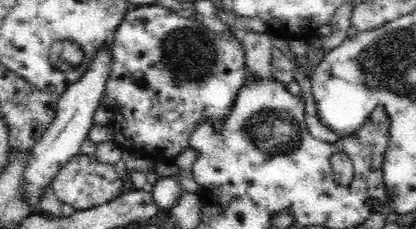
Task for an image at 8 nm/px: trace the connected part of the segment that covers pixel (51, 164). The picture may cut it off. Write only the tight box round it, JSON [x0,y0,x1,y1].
[26,45,112,209]

